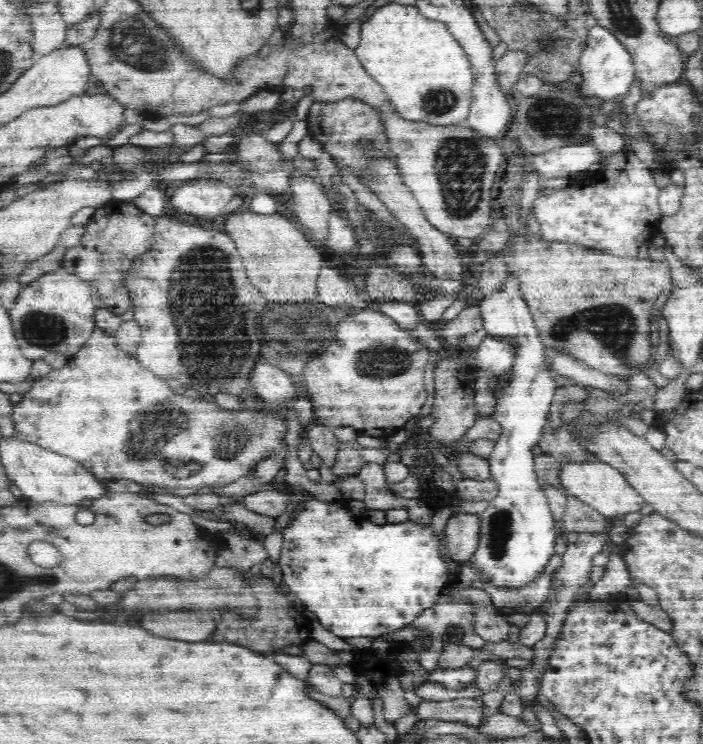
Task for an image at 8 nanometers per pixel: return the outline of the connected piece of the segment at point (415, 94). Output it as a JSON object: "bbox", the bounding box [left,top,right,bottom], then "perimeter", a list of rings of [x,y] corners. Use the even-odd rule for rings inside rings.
{"bbox":[355,2,474,125],"perimeter":[[[390,2],[378,7],[361,26],[361,42],[355,49],[355,56],[384,88],[400,116],[434,125],[465,122],[470,112],[474,78],[464,52],[441,23],[425,18],[414,5]]]}

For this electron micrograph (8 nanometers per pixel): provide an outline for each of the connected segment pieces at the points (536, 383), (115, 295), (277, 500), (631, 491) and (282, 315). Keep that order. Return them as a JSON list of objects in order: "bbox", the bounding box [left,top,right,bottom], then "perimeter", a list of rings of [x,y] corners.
[{"bbox":[466,265,564,591],"perimeter":[[[511,265],[498,286],[483,296],[479,304],[487,333],[513,336],[519,344],[516,360],[510,368],[517,377],[499,390],[498,410],[494,413],[503,434],[487,458],[498,491],[495,498],[489,501],[489,507],[478,515],[478,544],[466,562],[467,567],[475,572],[475,578],[490,584],[491,590],[496,591],[524,590],[537,583],[545,574],[546,566],[556,556],[556,539],[564,536],[552,517],[547,497],[543,488],[538,486],[534,472],[532,454],[535,452],[535,441],[542,430],[556,387],[554,381],[544,373],[548,368],[543,362],[547,353],[538,339],[523,288],[520,272]]]},{"bbox":[63,198,154,316],"perimeter":[[[112,198],[107,203],[104,203],[100,205],[99,207],[96,207],[96,210],[94,214],[90,217],[88,223],[83,228],[83,234],[82,238],[80,240],[80,244],[76,248],[68,249],[65,252],[64,260],[63,260],[63,267],[68,271],[69,273],[72,273],[74,276],[77,276],[78,278],[82,280],[92,280],[94,282],[94,292],[91,294],[94,294],[94,296],[98,296],[102,302],[104,302],[103,307],[108,309],[109,311],[112,311],[112,314],[116,316],[123,315],[126,311],[130,311],[132,309],[132,305],[130,302],[130,297],[126,294],[126,291],[122,288],[122,274],[124,273],[124,270],[126,270],[126,266],[130,264],[130,260],[136,256],[136,254],[140,254],[140,252],[146,252],[148,248],[150,248],[150,242],[152,237],[152,230],[154,228],[154,217],[151,215],[146,214],[144,211],[141,211],[137,206],[134,206],[129,201],[120,201]]]},{"bbox":[239,489,290,518],"perimeter":[[[259,489],[242,497],[239,502],[247,511],[275,518],[287,510],[289,500],[290,496],[285,493]]]},{"bbox":[561,460,646,517],"perimeter":[[[596,460],[566,466],[561,472],[561,479],[568,493],[590,504],[604,517],[615,517],[630,514],[630,512],[639,512],[646,504],[644,498],[638,494],[624,474],[614,468],[613,464],[608,464],[607,462]]]},{"bbox":[254,299,344,377],"perimeter":[[[318,299],[306,302],[280,302],[268,300],[256,317],[254,327],[258,328],[256,334],[260,334],[260,358],[272,366],[283,368],[291,376],[301,377],[306,363],[316,358],[320,348],[320,340],[333,340],[336,327],[343,319],[344,314],[336,307],[322,303]]]}]

